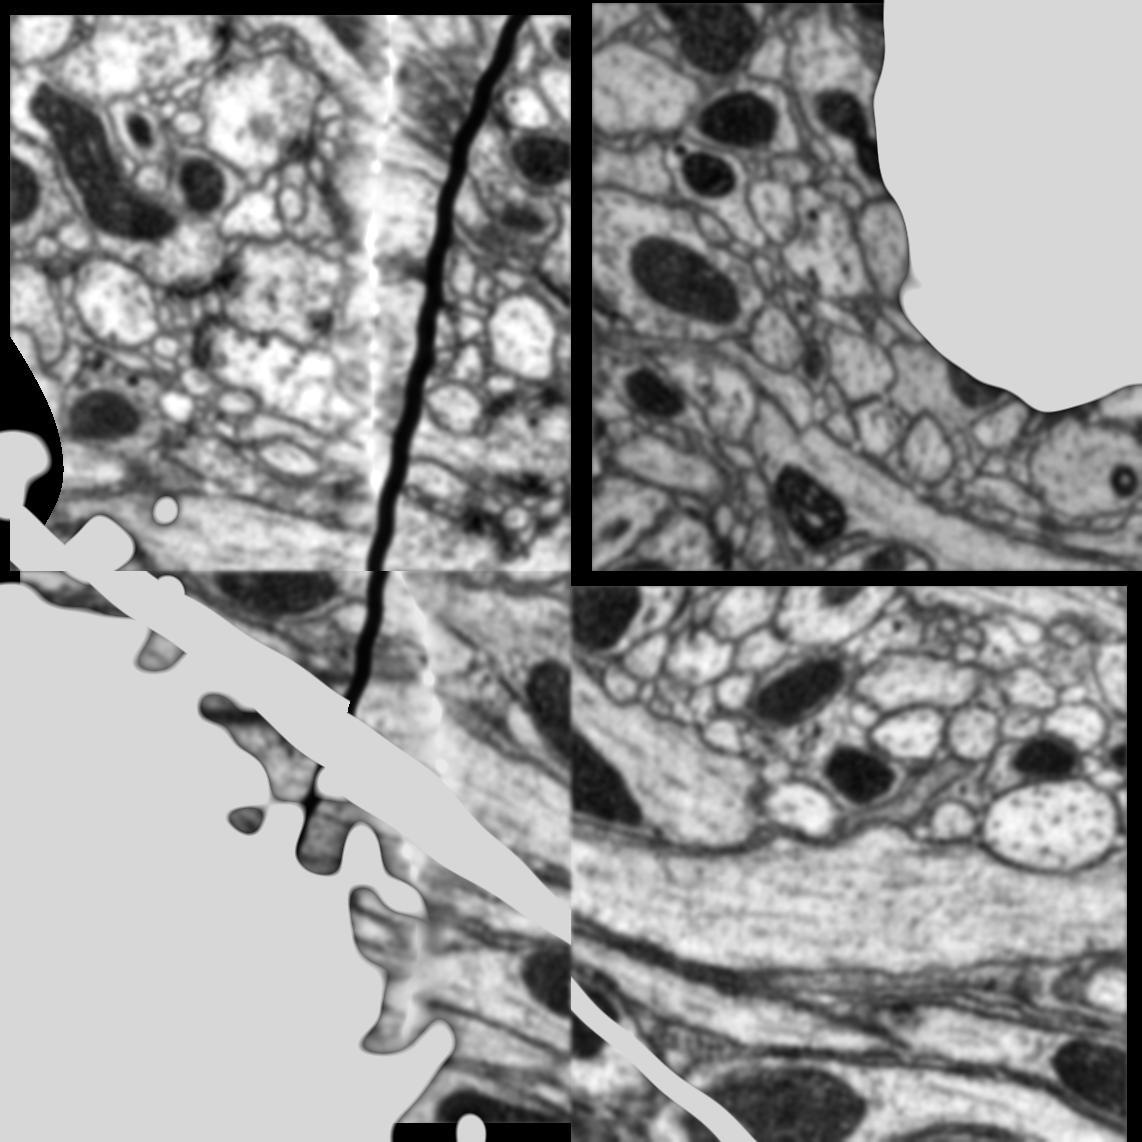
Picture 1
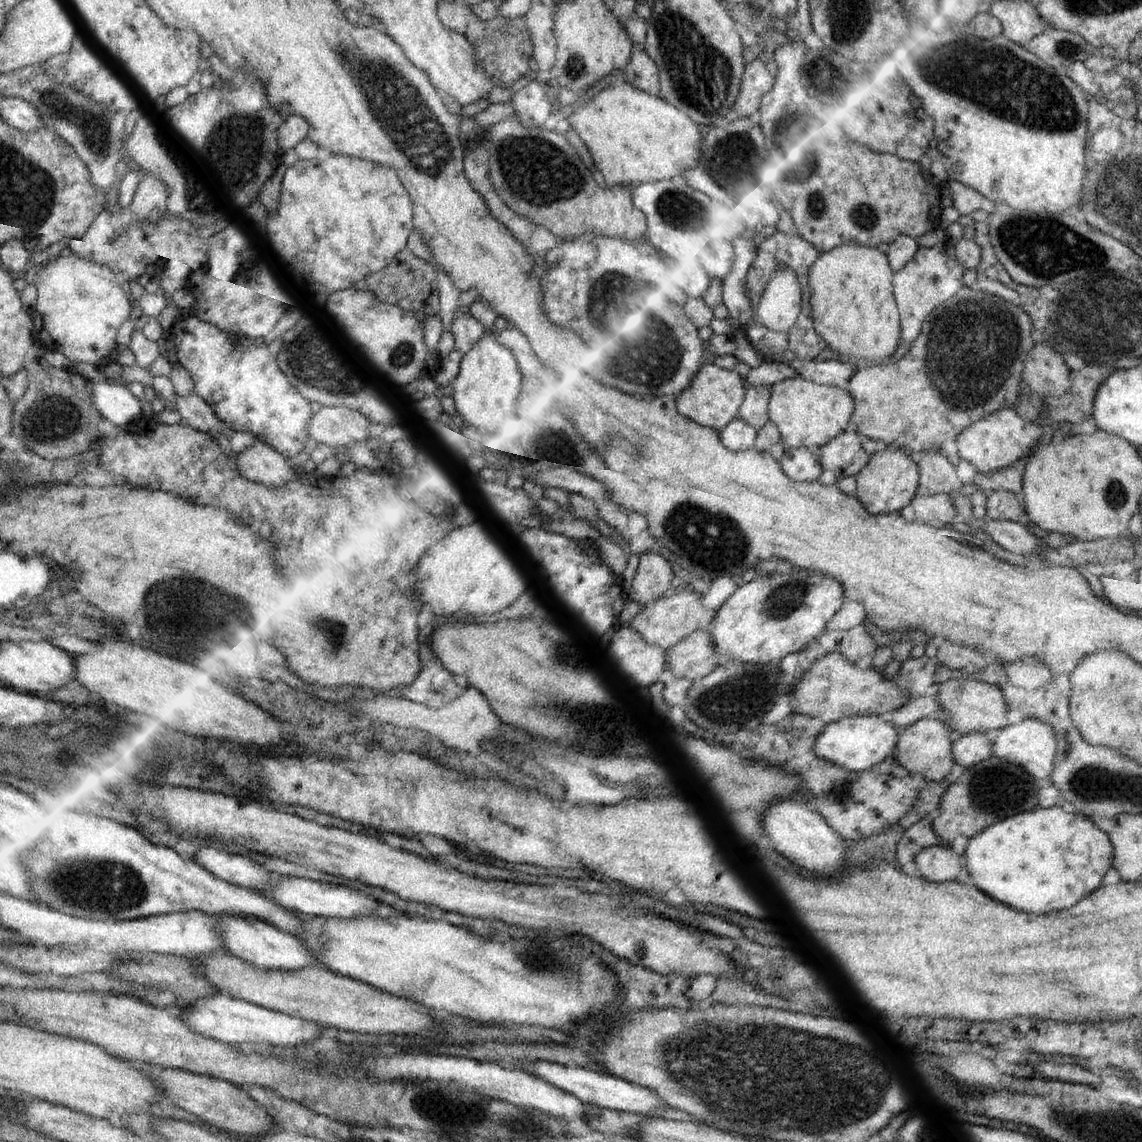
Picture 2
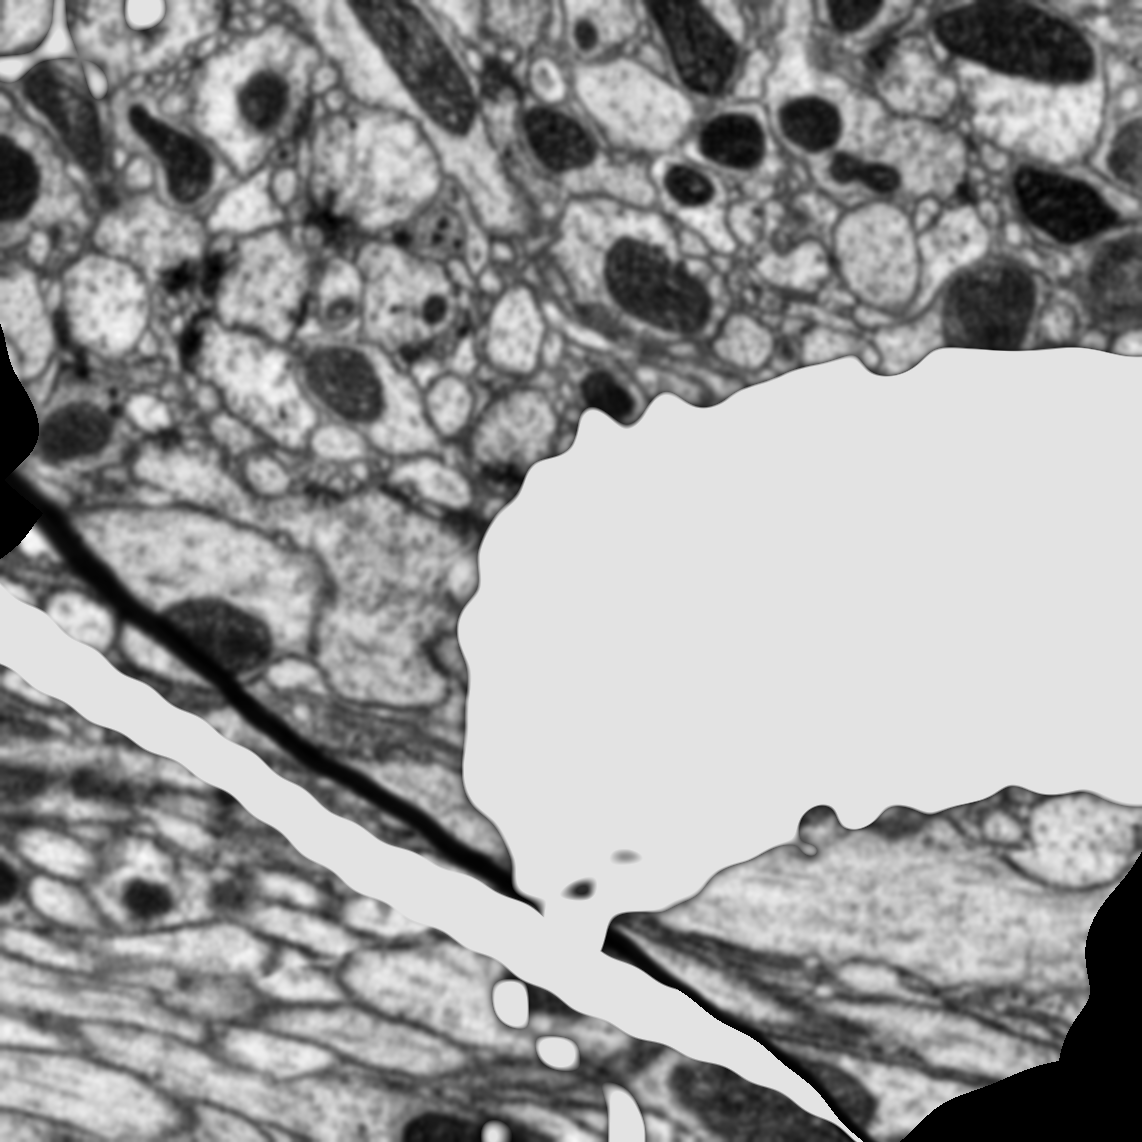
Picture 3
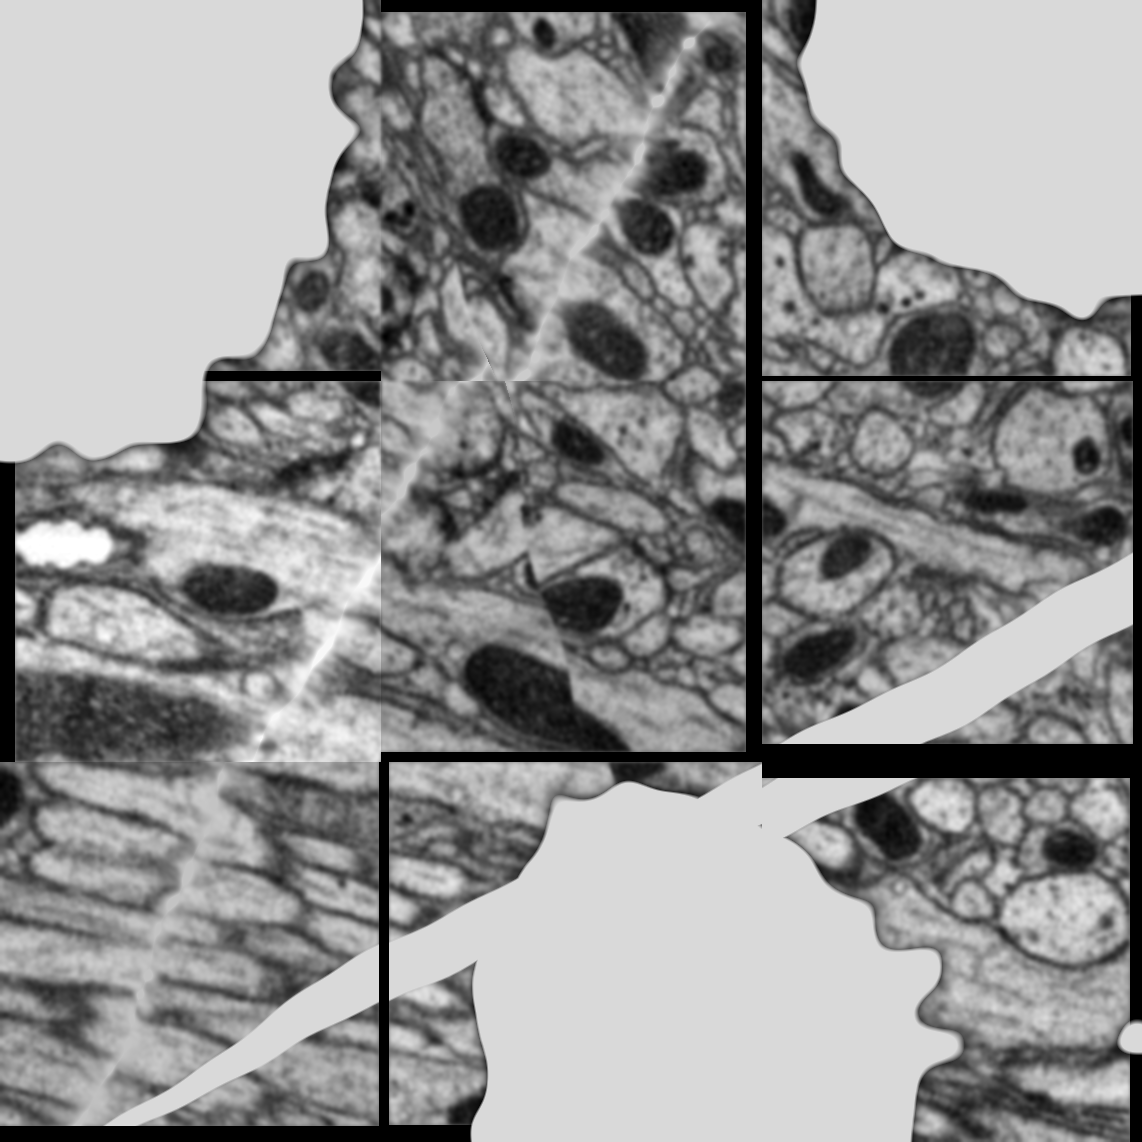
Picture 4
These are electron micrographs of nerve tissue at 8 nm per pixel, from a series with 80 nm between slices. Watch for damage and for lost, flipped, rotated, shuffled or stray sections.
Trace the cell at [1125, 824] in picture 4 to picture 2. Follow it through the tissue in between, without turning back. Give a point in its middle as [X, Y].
[1030, 745]

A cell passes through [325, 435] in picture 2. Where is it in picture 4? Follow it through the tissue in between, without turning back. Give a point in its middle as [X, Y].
[307, 406]

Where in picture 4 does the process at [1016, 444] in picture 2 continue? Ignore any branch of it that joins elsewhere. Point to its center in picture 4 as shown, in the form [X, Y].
[960, 410]

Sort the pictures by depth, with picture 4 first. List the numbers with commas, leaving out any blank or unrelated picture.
4, 1, 3, 2

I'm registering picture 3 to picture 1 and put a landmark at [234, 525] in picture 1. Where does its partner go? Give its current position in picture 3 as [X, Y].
[203, 546]

